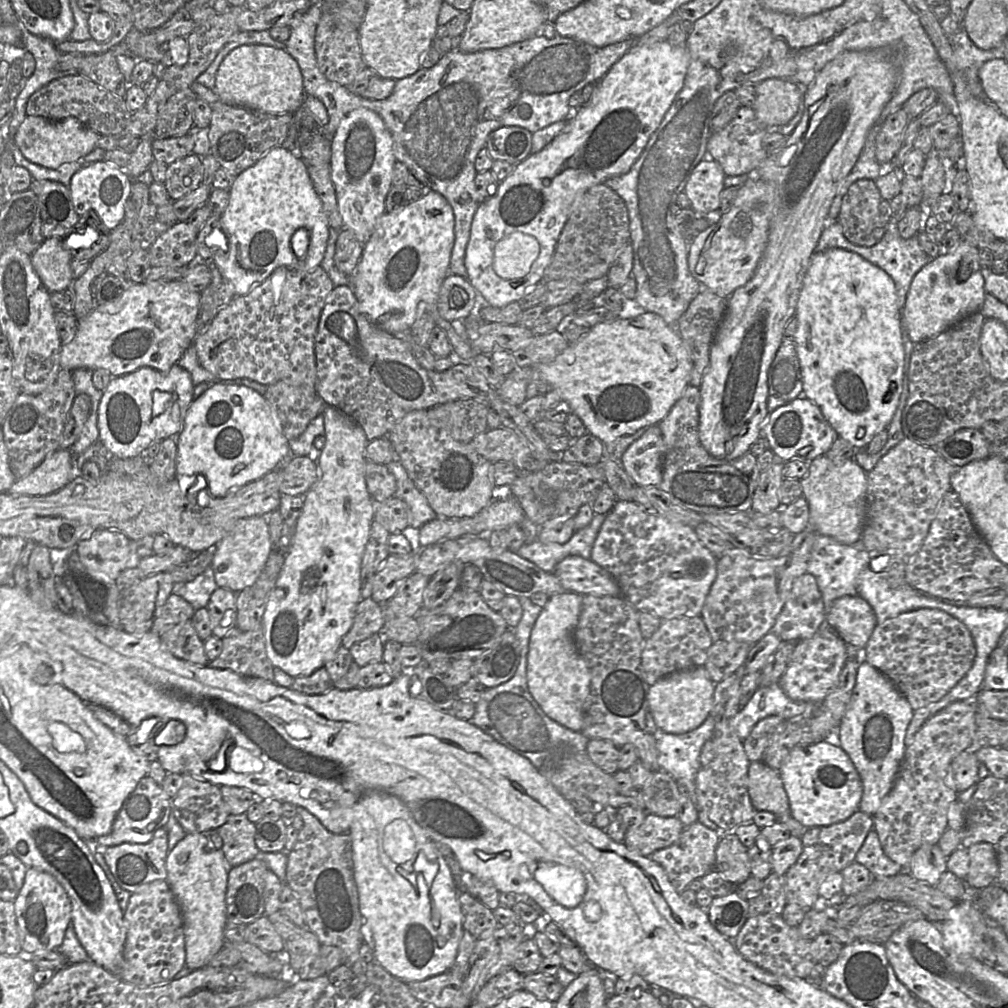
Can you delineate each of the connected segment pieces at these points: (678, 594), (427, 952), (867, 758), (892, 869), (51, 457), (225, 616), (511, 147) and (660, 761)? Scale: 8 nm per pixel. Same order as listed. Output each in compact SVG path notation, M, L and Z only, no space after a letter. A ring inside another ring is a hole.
M617 500L606 514L593 544L590 560L610 573L626 601L638 611L647 611L661 620L700 616L717 572L717 557L700 542L694 527L670 522L650 514L633 501L623 500Z
M369 794L353 806L353 822L347 832L351 837L353 878L357 887L359 911L362 918L360 928L362 942L373 952L373 959L394 977L405 983L422 981L447 972L457 956L463 936L463 913L458 899L459 890L455 877L445 859L434 849L433 841L416 822L408 807L397 797L387 794ZM396 819L404 820L415 840L413 863L410 869L395 864L384 852L385 827Z
M861 661L851 699L839 727L840 747L855 766L863 785L859 810L873 816L891 791L905 755L905 735L914 710L883 673Z
M874 829L869 831L854 861L865 866L873 878L894 876L902 871L901 865L884 853L878 834Z
M57 449L50 453L30 474L16 480L8 490L11 494L43 496L54 493L75 478L75 457L69 449Z
M217 587L206 606L211 618L212 635L222 639L236 627L236 593Z
M503 126L492 131L486 149L494 160L517 165L532 154L533 133L519 126Z
M651 713L646 715L646 730L654 735L658 751L657 764L659 770L662 770L672 776L678 785L679 792L685 794L697 808L695 795L695 780L701 764L699 761L700 753L704 743L711 739L714 731L715 721L709 715L705 721L696 729L684 734L671 734L658 730Z

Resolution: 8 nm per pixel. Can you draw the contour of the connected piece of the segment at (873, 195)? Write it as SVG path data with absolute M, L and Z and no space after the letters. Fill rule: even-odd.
M860 179L850 186L837 221L851 243L872 247L883 238L887 223L880 213L881 201L875 180Z

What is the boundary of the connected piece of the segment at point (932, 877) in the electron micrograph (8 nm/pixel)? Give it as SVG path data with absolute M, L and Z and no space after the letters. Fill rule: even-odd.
M925 844L917 849L906 869L914 878L935 887L947 870L947 858L938 844Z

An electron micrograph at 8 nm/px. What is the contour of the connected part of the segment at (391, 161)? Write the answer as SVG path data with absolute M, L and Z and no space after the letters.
M357 108L341 120L331 141L331 179L344 228L352 230L363 245L369 241L378 218L385 213L385 199L392 187L395 162L392 135L376 112L368 108Z

